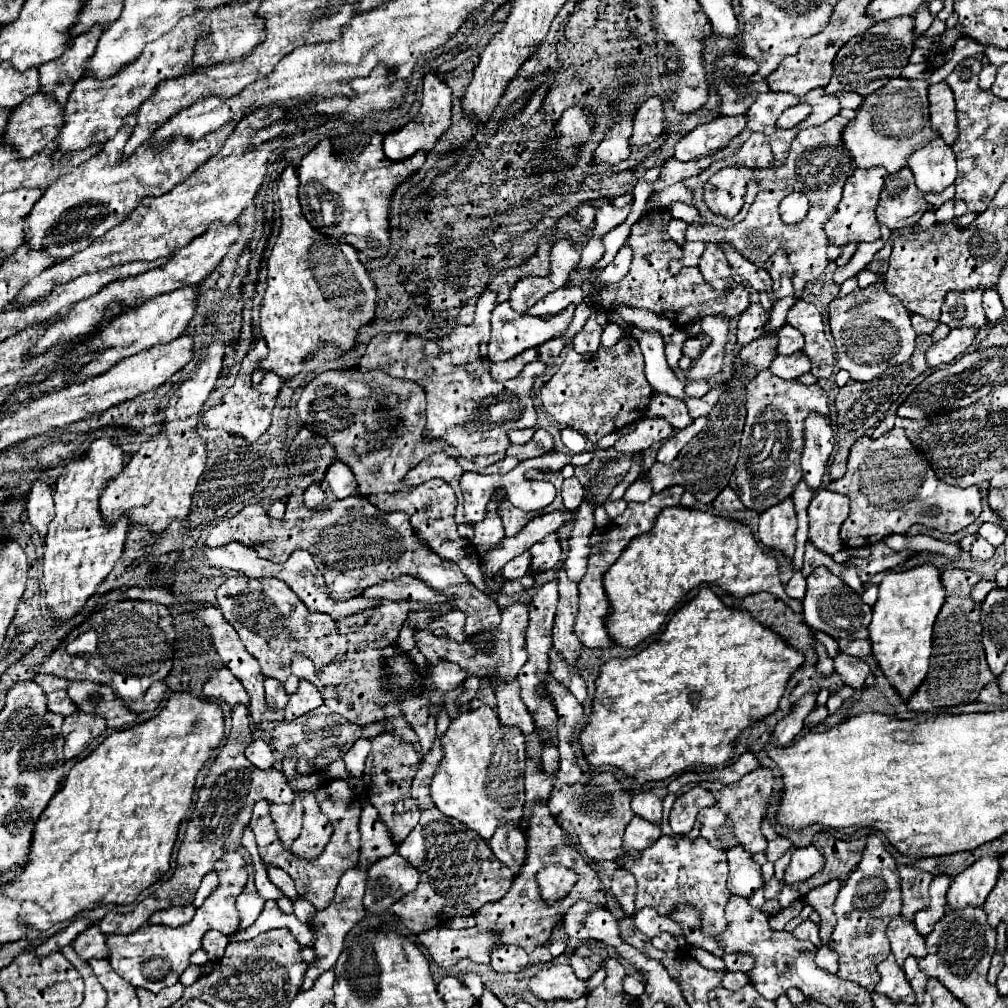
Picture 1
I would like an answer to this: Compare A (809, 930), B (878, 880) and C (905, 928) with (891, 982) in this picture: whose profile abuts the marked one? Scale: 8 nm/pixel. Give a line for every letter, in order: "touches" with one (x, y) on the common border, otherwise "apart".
A: apart
B: touches (878, 971)
C: touches (896, 960)

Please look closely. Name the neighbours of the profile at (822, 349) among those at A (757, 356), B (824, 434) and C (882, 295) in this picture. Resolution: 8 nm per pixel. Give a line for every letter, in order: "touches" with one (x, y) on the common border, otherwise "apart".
A: apart
B: apart
C: touches (831, 340)

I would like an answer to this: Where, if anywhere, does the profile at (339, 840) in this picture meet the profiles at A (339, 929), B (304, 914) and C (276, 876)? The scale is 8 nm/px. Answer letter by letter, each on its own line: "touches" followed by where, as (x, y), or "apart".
A: touches (336, 886)
B: touches (307, 901)
C: touches (288, 875)

